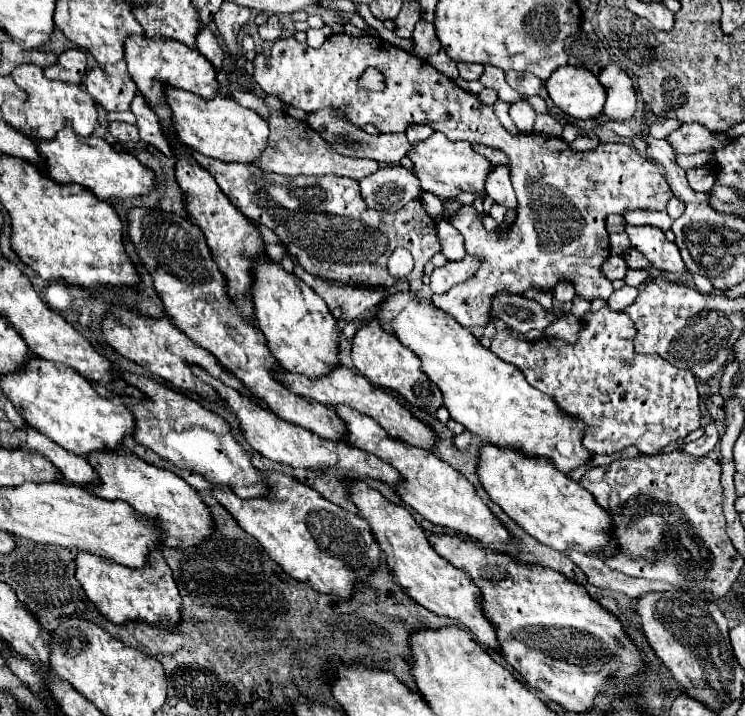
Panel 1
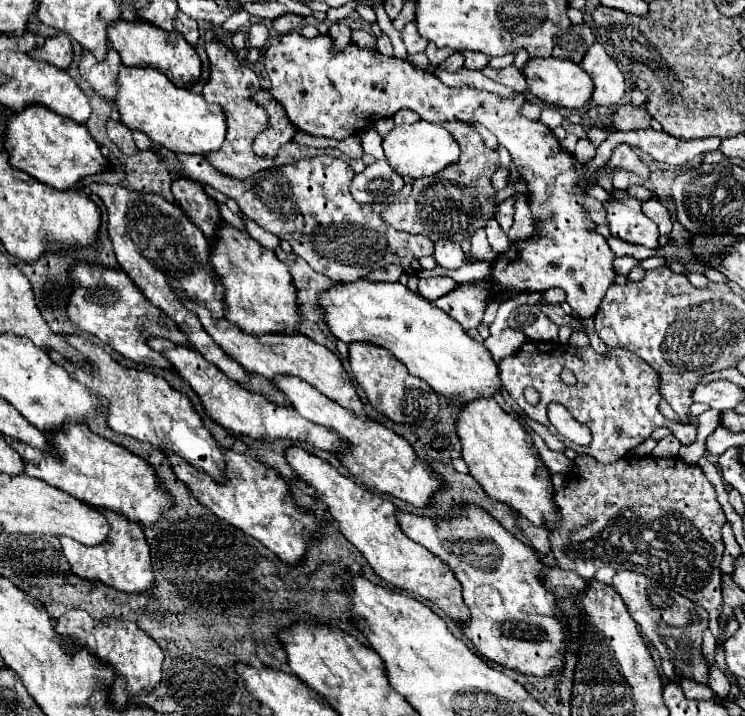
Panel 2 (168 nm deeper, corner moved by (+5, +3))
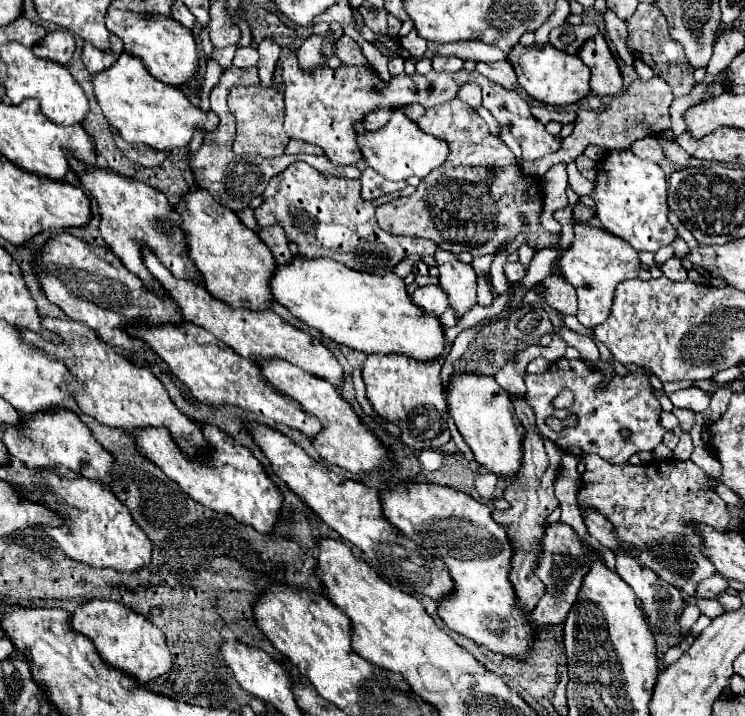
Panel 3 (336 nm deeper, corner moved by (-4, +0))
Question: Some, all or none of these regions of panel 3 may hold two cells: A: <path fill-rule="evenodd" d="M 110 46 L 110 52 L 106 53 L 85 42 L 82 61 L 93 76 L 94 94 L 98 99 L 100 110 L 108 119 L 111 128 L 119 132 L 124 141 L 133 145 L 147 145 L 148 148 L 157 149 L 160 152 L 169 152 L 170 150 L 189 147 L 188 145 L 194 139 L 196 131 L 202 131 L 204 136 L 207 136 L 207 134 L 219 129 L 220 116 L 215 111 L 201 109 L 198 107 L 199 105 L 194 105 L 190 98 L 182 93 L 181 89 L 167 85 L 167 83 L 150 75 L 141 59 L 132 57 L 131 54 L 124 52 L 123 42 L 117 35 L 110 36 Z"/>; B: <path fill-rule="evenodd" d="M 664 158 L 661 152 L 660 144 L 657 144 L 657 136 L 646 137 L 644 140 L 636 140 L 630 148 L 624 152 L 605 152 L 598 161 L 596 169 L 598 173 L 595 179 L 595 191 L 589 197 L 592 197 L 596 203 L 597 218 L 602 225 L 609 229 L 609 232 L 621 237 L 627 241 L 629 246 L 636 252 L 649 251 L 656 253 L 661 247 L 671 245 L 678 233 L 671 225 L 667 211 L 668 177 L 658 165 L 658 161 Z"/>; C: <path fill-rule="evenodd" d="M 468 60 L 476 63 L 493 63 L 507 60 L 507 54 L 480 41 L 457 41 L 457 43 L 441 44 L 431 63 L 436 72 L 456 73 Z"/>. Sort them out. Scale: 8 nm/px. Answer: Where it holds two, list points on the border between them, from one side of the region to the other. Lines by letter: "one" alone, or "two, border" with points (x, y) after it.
A: two, border (123, 51), (110, 66), (92, 75)
B: two, border (629, 149), (640, 158), (657, 161)
C: two, border (436, 56), (453, 55), (464, 61)

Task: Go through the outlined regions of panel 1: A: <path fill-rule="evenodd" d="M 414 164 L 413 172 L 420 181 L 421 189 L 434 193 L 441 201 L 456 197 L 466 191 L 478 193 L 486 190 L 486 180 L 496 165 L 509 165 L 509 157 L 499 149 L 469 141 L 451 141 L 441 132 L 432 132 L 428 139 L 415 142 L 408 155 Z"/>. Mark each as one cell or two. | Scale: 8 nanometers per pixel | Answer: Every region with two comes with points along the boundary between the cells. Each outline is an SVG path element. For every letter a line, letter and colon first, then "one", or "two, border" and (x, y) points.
A: two, border (473, 144), (472, 147), (485, 156), (494, 166)

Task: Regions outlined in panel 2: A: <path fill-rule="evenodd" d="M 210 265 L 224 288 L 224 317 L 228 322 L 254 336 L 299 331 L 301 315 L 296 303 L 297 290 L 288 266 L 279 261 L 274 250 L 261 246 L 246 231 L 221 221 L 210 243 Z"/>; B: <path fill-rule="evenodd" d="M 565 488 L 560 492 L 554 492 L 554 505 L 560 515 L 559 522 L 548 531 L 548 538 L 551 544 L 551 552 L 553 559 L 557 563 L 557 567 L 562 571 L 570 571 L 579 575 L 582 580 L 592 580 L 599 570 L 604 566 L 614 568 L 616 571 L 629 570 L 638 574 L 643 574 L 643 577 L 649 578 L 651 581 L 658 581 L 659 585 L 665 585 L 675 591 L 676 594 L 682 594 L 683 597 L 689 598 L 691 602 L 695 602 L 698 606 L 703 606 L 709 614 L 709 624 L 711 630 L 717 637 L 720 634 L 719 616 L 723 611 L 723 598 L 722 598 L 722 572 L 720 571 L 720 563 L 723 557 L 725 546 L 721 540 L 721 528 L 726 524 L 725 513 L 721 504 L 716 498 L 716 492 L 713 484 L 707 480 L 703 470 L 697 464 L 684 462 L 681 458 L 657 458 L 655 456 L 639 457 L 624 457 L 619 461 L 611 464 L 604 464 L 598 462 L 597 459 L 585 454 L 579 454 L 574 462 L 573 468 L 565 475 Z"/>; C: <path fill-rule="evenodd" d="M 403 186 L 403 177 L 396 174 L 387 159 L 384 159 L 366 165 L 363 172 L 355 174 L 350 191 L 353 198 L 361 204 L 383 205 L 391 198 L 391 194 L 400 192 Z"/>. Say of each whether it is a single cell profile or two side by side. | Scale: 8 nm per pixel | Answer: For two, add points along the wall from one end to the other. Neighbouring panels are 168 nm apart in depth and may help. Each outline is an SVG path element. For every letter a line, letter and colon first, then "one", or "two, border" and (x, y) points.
A: one
B: one
C: one

